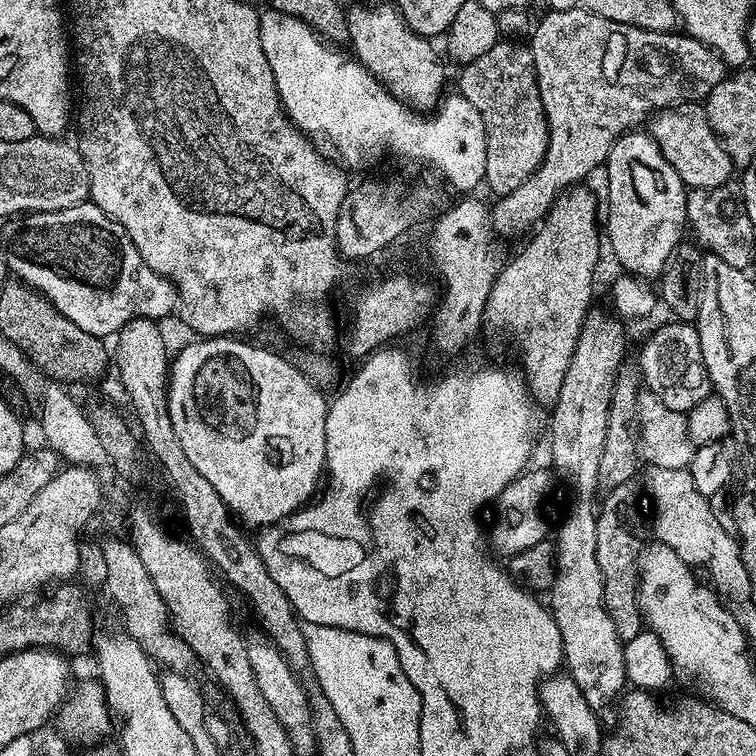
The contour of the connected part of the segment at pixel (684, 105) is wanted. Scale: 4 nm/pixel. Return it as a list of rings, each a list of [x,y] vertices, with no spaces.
[[[677,102],[661,107],[651,120],[652,125],[646,128],[647,135],[651,136],[666,162],[670,162],[670,166],[680,176],[680,181],[689,189],[722,186],[733,179],[734,169],[730,158],[722,150],[720,140],[710,130],[704,109],[699,103]]]

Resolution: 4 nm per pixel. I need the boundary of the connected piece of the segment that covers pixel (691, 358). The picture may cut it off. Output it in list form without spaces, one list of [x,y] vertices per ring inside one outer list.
[[[669,322],[664,324],[657,332],[648,336],[648,341],[640,348],[640,372],[644,375],[643,387],[657,396],[670,410],[687,414],[694,406],[698,406],[703,399],[713,391],[712,381],[708,379],[708,371],[702,358],[700,349],[700,335],[695,323]]]

